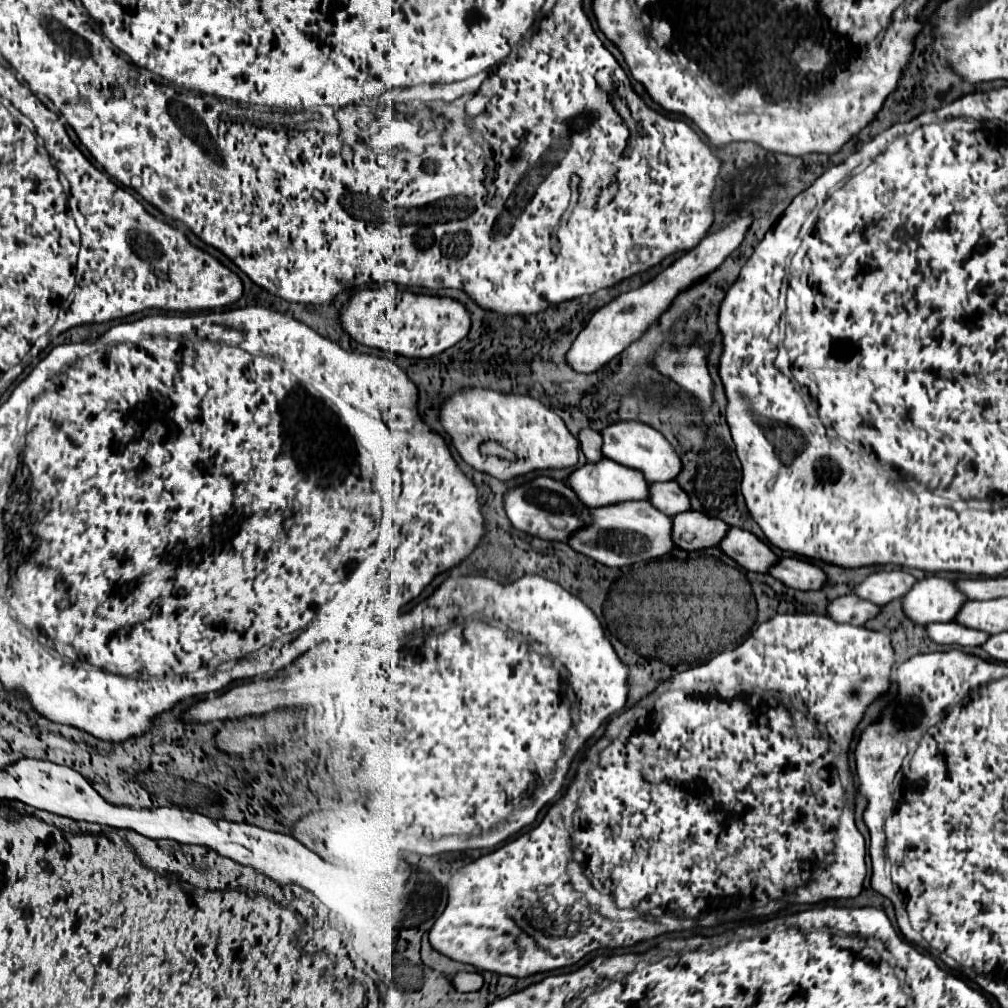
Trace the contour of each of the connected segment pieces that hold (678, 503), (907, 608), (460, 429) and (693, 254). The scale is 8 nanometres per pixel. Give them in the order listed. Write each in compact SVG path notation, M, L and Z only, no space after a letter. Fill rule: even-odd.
M658 482L650 486L650 502L670 518L690 510L690 498L678 482Z
M938 576L916 582L902 598L904 612L922 626L932 622L954 622L966 602L968 596L964 596L952 580Z
M468 388L442 404L440 420L462 460L474 470L486 472L502 482L534 470L560 470L578 462L578 440L568 432L562 418L528 396ZM486 442L496 442L504 450L488 456L482 450Z
M738 218L738 220L730 222L730 226L724 226L720 232L706 236L696 248L682 254L672 266L662 270L648 284L640 286L638 290L620 294L616 300L612 300L610 304L600 308L590 318L586 328L578 334L576 342L572 344L572 348L566 356L570 368L574 368L582 374L590 374L590 372L602 368L606 362L610 362L620 352L624 352L632 342L636 342L658 320L658 316L662 316L670 308L670 304L682 290L694 286L698 280L708 276L710 272L714 272L726 260L726 256L730 256L740 246L748 226L750 226L750 218Z

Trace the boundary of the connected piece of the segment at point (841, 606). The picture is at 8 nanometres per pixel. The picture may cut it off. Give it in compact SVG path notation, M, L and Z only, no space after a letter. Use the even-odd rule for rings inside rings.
M856 594L842 596L828 606L828 616L836 622L848 622L854 626L864 626L868 620L880 614L880 606L862 600Z

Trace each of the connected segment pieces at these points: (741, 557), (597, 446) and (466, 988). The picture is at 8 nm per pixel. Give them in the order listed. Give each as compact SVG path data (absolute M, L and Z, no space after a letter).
M732 528L720 542L720 548L750 572L768 574L768 570L780 560L762 540L740 528Z
M582 430L580 436L580 448L584 452L584 456L588 458L588 462L600 462L602 460L602 436L594 430Z
M458 972L458 974L454 974L452 982L458 992L476 992L484 984L480 972Z

